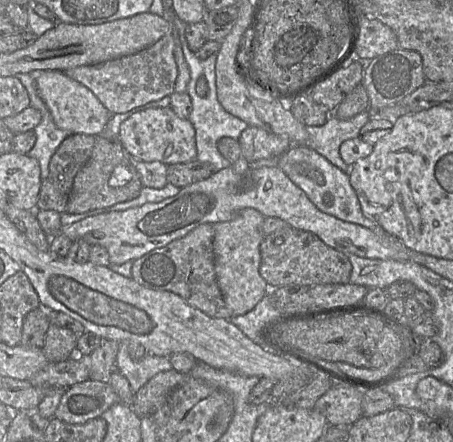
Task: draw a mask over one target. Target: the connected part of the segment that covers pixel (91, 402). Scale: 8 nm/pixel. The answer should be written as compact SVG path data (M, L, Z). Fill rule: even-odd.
M86 380L67 388L54 417L68 424L84 424L101 417L119 397L109 383Z

